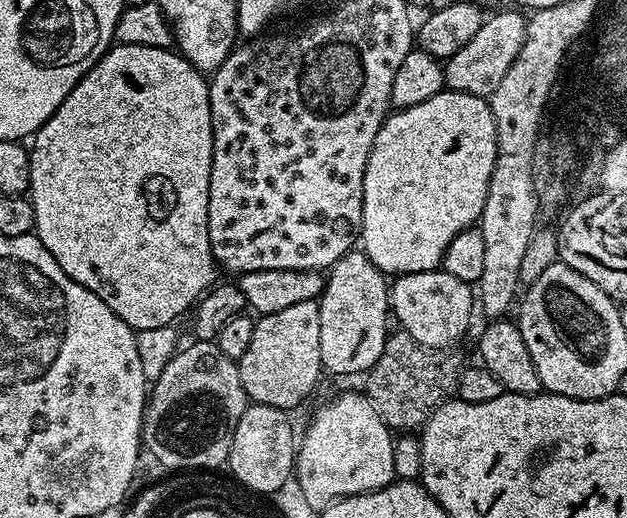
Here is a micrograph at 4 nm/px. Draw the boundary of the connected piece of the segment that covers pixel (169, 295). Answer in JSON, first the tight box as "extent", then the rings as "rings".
{"extent":[29,43,217,332],"rings":[[[119,43],[107,48],[107,51],[98,56],[95,60],[95,66],[89,69],[89,73],[85,73],[81,77],[81,81],[77,81],[77,85],[69,93],[69,97],[65,97],[65,101],[61,101],[61,105],[49,117],[49,121],[45,121],[45,125],[41,125],[41,129],[36,131],[33,136],[33,142],[30,144],[31,153],[31,190],[29,198],[33,205],[33,213],[35,214],[35,230],[33,234],[41,241],[41,245],[45,245],[45,249],[49,249],[49,253],[53,253],[53,261],[57,261],[57,265],[61,265],[61,269],[65,269],[65,273],[73,281],[77,281],[81,285],[85,285],[85,289],[89,289],[93,293],[97,293],[97,297],[101,297],[101,301],[105,301],[105,305],[109,305],[109,309],[113,309],[113,313],[117,313],[117,317],[121,317],[121,321],[125,321],[131,326],[135,332],[147,329],[158,329],[161,326],[172,326],[178,315],[186,316],[188,312],[194,308],[195,304],[211,290],[216,282],[217,264],[211,246],[209,245],[209,181],[211,180],[211,166],[213,165],[213,129],[211,128],[211,102],[209,101],[209,93],[211,88],[208,80],[205,78],[204,72],[199,71],[187,59],[179,54],[178,50],[168,49],[166,47],[150,47],[149,45],[129,45],[128,43]]]}

